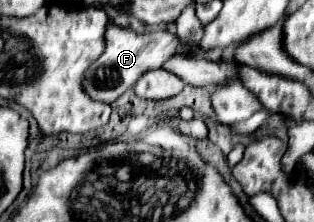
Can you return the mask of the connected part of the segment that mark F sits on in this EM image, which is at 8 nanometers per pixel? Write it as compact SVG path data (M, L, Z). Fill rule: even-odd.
M111 23L105 29L105 49L103 49L101 57L85 71L83 89L93 101L111 105L127 89L133 89L143 73L159 69L161 63L165 63L165 59L169 59L169 55L173 55L173 51L177 51L177 49L179 49L179 37L175 37L169 31L137 35L129 29L121 29Z

